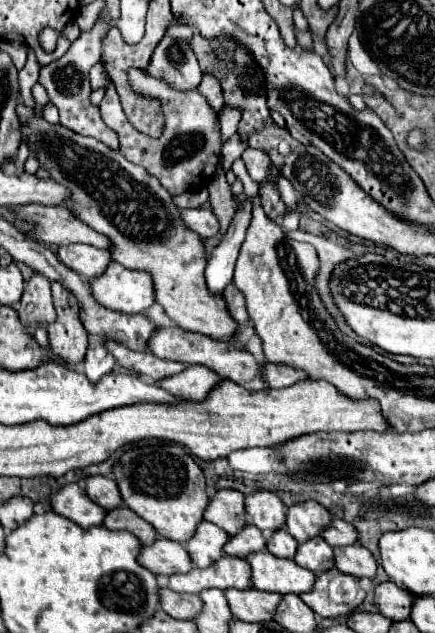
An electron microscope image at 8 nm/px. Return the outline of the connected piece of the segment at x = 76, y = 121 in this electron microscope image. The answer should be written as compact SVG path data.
M100 19L96 21L94 29L80 35L72 47L64 53L64 57L52 61L50 65L44 65L40 69L40 79L38 83L42 87L48 87L48 97L50 101L58 107L60 111L60 123L68 129L72 129L74 133L80 133L80 135L90 135L90 137L96 137L98 141L106 143L108 147L112 149L118 149L120 141L118 141L118 135L104 125L102 117L100 117L100 111L96 105L90 103L90 81L88 81L88 71L94 63L100 61L100 39L106 35L106 29L110 27L112 23L106 21L106 19Z

